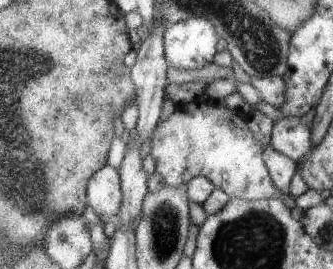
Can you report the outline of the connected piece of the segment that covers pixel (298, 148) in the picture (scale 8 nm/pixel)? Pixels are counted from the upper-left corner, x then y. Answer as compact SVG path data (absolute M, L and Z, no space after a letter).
M311 116L276 120L271 138L272 148L295 162L300 160L314 145L311 122Z

